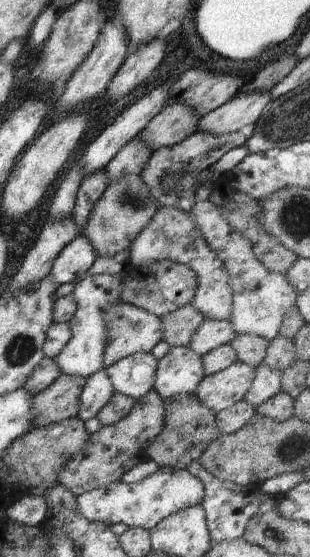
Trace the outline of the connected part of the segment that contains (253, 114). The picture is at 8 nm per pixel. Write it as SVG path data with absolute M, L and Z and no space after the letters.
M271 90L238 95L199 118L198 131L210 132L214 136L241 131L244 126L256 123L272 101Z

